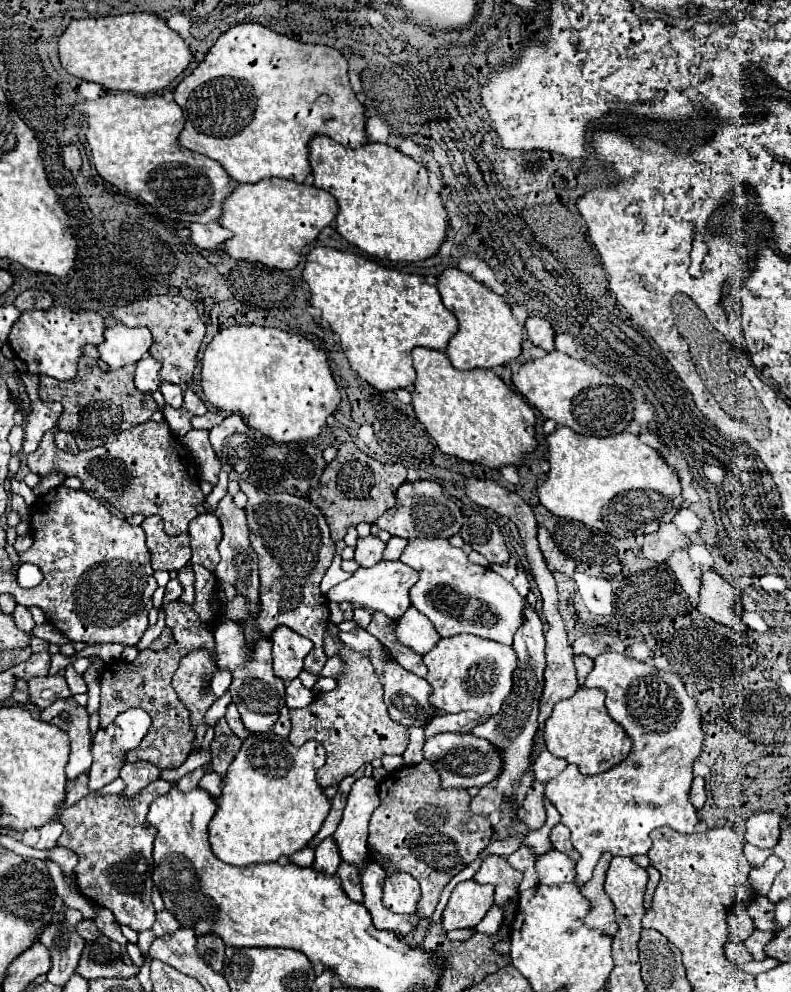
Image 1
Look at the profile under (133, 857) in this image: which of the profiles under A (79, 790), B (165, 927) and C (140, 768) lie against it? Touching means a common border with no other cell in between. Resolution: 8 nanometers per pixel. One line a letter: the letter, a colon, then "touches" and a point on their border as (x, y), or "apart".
A: touches (75, 802)
B: touches (155, 920)
C: touches (140, 791)

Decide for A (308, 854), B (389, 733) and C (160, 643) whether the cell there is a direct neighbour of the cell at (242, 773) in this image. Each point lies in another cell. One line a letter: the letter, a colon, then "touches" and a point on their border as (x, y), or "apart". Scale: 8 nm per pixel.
A: touches (298, 850)
B: touches (325, 756)
C: apart

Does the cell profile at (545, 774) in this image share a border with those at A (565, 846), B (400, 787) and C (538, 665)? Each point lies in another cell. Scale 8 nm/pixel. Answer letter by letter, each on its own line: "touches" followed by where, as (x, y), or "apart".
A: apart
B: apart
C: touches (532, 768)

